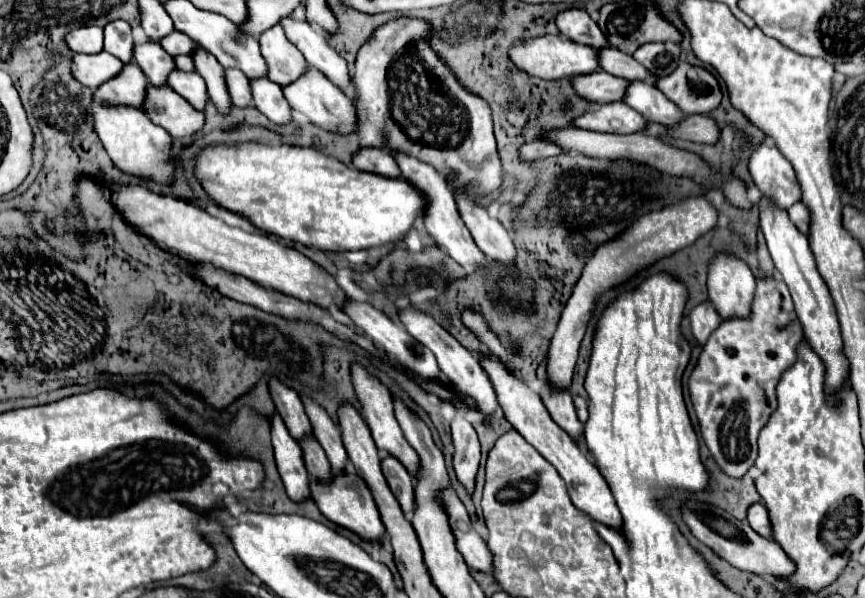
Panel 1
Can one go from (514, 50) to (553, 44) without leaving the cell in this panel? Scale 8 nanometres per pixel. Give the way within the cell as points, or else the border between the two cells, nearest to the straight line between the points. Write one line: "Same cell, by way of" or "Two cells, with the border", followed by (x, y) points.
Same cell, by way of (533, 51)

